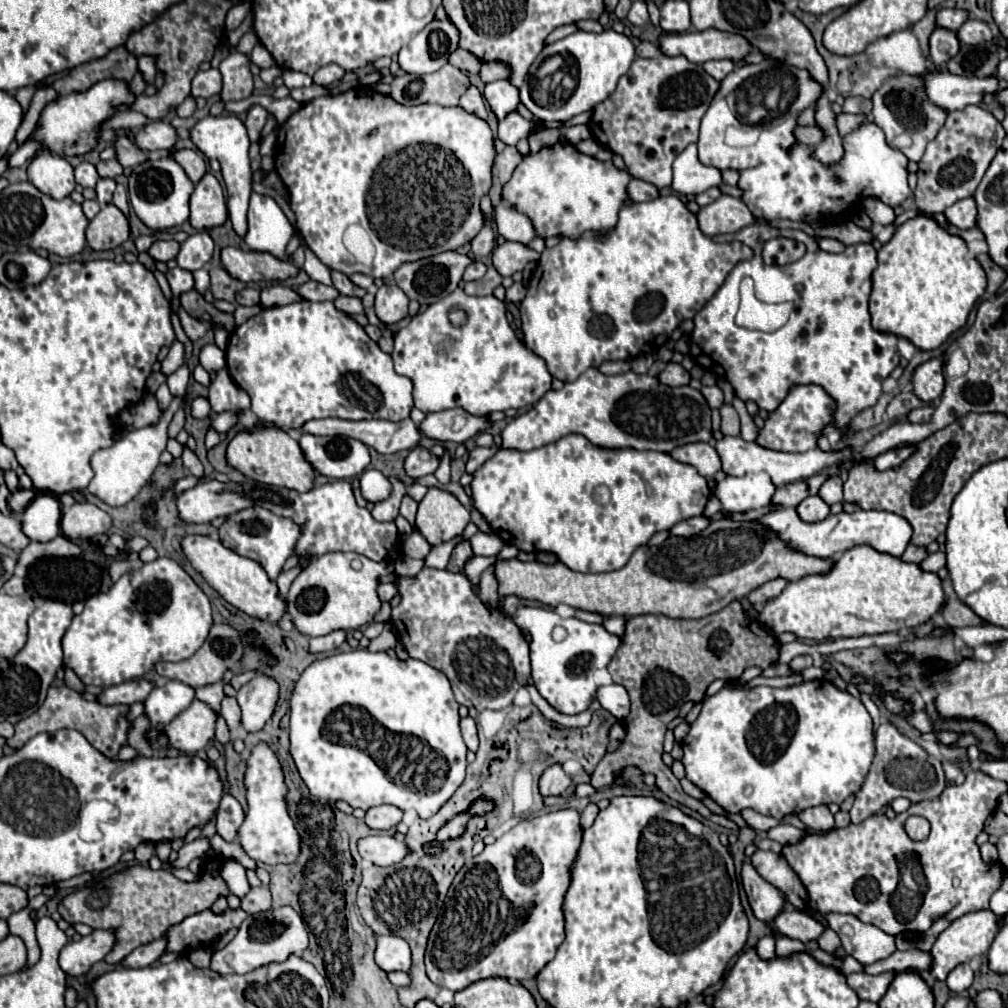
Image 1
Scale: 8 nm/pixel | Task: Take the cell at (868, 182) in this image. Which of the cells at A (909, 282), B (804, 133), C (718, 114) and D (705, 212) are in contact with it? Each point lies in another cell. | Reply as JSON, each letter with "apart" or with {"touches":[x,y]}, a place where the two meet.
{"A":"apart","B":{"touches":[804,144]},"C":{"touches":[753,166]},"D":{"touches":[748,208]}}

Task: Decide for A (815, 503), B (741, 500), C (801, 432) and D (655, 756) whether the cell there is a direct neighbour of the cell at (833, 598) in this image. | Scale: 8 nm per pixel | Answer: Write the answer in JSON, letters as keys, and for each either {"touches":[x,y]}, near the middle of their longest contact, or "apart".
{"A":"apart","B":"apart","C":"apart","D":{"touches":[767,629]}}

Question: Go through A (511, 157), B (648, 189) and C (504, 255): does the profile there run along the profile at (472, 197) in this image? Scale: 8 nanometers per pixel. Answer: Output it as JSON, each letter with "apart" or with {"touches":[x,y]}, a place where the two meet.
{"A":{"touches":[493,163]},"B":"apart","C":"apart"}

